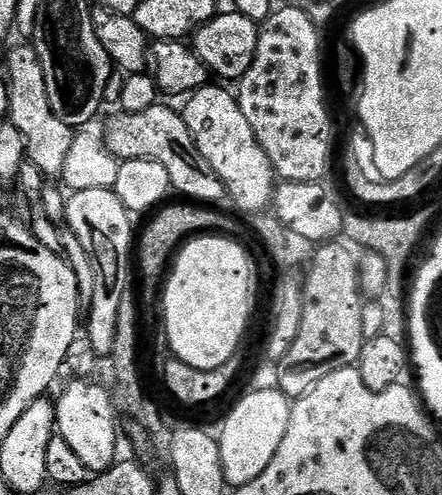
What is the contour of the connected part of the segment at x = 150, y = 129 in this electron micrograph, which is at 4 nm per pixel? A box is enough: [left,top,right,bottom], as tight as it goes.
[104,105,227,205]

